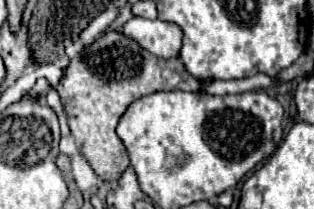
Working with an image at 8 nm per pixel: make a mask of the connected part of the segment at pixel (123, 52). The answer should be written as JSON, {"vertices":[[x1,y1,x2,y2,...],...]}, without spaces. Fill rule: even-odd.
{"vertices":[[112,29,94,39,80,55,72,57,64,67,64,77,56,85,76,147,104,181,116,181,130,165,124,143,114,131,124,109,128,109,134,97,170,89,198,91,200,83,184,69,180,59,156,59,134,39]]}

